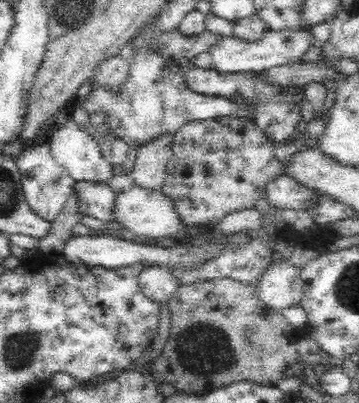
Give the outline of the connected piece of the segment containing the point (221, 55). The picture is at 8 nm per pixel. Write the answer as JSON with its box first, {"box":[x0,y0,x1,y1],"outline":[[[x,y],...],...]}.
{"box":[207,29,313,72],"outline":[[[286,29],[277,32],[270,30],[258,42],[249,42],[234,35],[230,38],[222,37],[207,52],[213,64],[212,69],[216,72],[260,72],[278,65],[285,65],[290,61],[301,62],[303,55],[313,46],[313,41],[313,36],[308,31],[299,32]]]}

